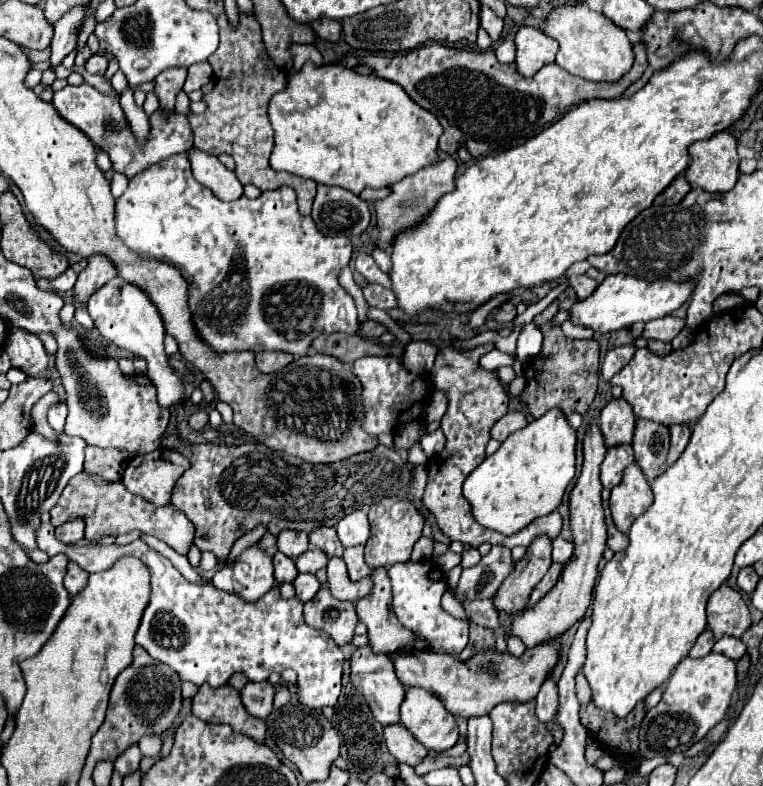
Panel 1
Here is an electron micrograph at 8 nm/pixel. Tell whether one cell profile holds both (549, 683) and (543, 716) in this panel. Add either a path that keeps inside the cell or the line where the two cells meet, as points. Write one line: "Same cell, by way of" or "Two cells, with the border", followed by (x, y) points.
Same cell, by way of (547, 715)

